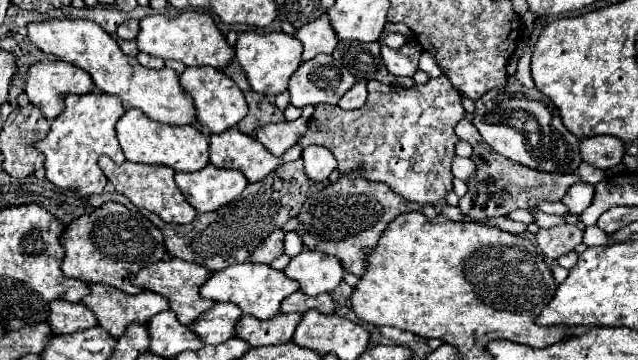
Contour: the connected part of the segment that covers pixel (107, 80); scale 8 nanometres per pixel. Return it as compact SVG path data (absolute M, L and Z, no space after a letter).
M45 20L45 22L31 22L27 26L29 40L43 52L55 54L59 60L65 60L73 66L87 70L97 88L105 94L115 94L121 98L123 108L139 108L151 120L163 124L193 124L195 122L195 108L185 96L179 86L179 76L171 68L151 70L137 62L137 58L123 54L119 44L95 22L91 20Z

